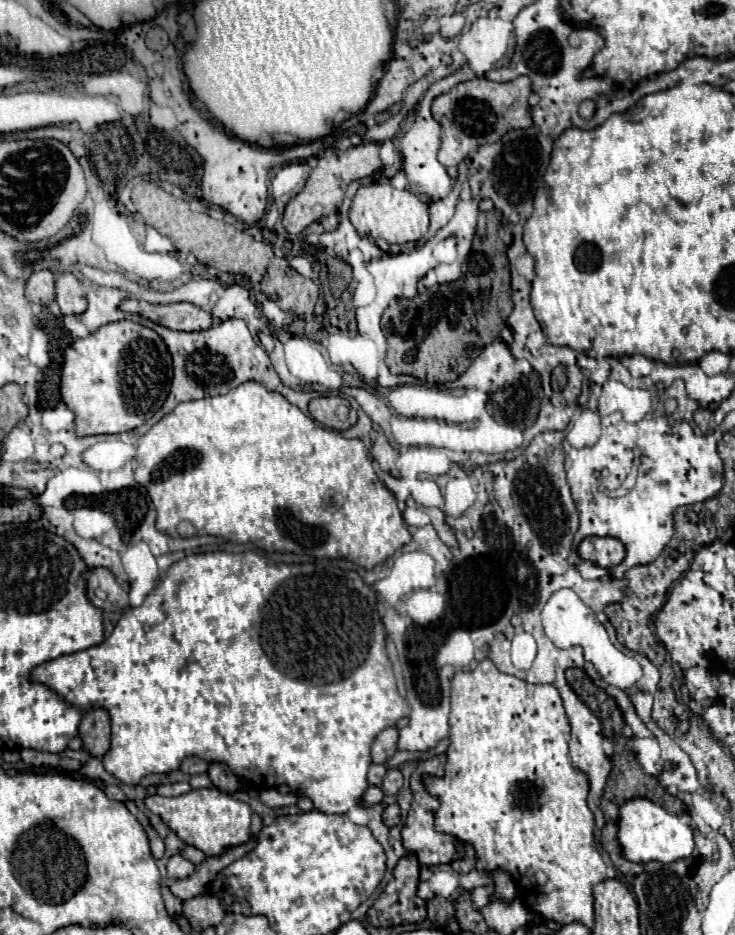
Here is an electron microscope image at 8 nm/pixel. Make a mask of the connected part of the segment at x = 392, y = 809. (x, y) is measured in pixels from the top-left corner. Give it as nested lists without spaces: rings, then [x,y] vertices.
[[[398,804],[386,806],[382,818],[384,818],[384,824],[386,824],[386,826],[396,826],[396,824],[400,822],[400,806],[398,806]]]

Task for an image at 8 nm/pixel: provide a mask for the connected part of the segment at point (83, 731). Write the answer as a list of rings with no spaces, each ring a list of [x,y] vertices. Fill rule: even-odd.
[[[98,708],[86,712],[78,726],[78,736],[82,738],[82,750],[90,756],[102,758],[110,748],[110,716],[106,710]]]

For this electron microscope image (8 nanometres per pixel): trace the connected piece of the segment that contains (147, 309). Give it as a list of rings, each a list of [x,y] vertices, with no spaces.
[[[128,298],[124,300],[118,308],[122,308],[124,312],[130,314],[140,314],[146,316],[148,320],[166,326],[170,330],[186,330],[186,332],[194,332],[194,330],[208,330],[212,326],[212,314],[194,306],[194,304],[148,304],[144,300],[136,300],[136,298]]]

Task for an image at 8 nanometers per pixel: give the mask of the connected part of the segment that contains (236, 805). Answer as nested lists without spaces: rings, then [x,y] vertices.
[[[200,788],[190,790],[184,796],[166,798],[166,796],[146,796],[144,804],[150,812],[158,814],[164,824],[168,824],[170,830],[176,832],[176,836],[198,850],[202,850],[206,856],[220,856],[228,848],[240,846],[248,842],[250,838],[250,818],[252,812],[248,804],[236,800],[234,796],[222,794],[218,788]]]

